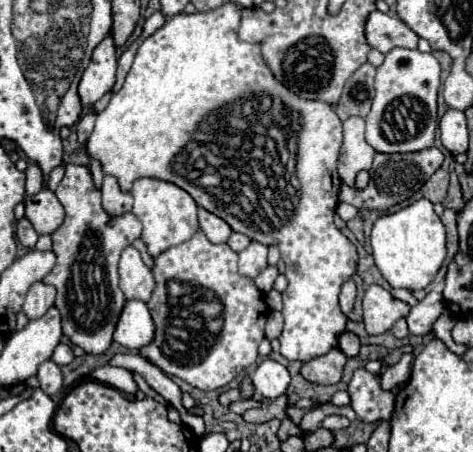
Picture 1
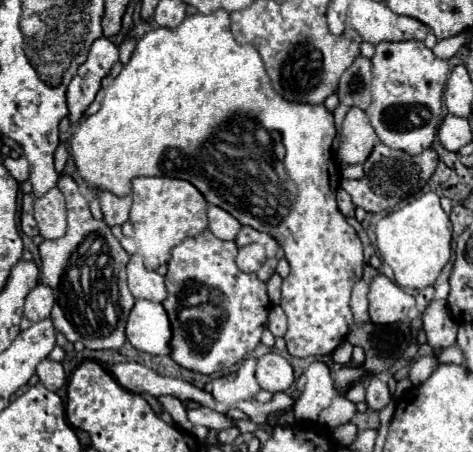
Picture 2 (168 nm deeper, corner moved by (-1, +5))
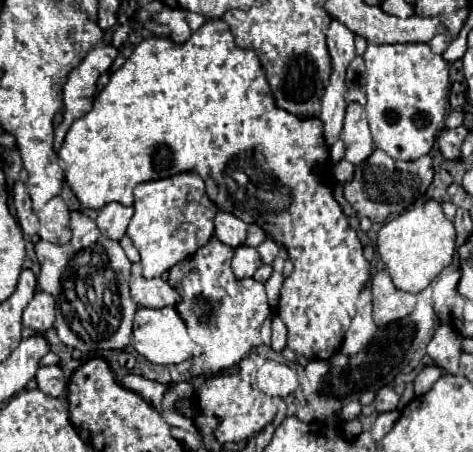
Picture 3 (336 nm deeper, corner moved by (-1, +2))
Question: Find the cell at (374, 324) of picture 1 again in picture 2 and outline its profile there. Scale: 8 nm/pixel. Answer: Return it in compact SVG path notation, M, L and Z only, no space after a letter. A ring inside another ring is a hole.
M378 274L370 282L368 302L370 302L370 320L374 324L392 324L408 314L408 310L414 306L414 296L406 294L398 284Z

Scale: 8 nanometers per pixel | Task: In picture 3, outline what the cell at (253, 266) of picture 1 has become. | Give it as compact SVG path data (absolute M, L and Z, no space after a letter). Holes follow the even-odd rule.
M240 245L234 249L234 259L232 259L232 271L238 279L244 279L244 277L252 277L254 271L262 265L260 261L260 255L254 247L248 247L248 245Z

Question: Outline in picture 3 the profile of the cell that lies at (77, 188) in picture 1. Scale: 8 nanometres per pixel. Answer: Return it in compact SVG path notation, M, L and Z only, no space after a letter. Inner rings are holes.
M82 211L70 213L72 241L66 245L52 245L38 241L34 245L40 263L38 285L56 301L54 329L58 339L80 351L126 349L132 341L132 323L136 303L130 299L130 261L116 241L106 239L90 217Z

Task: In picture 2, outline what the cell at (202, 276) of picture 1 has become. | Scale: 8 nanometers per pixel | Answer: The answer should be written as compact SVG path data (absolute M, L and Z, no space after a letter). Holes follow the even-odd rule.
M204 230L198 236L182 240L174 250L172 258L168 262L168 272L166 272L166 288L168 288L168 298L162 302L170 326L172 326L172 360L180 364L182 368L202 372L202 374L212 374L222 368L228 368L240 360L244 360L258 344L260 336L264 330L264 324L268 320L268 310L270 310L270 298L266 294L266 284L258 280L256 274L246 274L240 272L236 266L236 254L238 246L236 242L226 242L216 238L210 230Z

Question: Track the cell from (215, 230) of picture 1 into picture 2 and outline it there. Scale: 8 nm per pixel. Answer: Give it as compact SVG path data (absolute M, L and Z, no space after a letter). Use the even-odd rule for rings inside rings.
M208 204L208 220L210 220L208 228L220 240L234 240L238 230L242 228L242 224L234 216L230 216L226 210L214 204Z

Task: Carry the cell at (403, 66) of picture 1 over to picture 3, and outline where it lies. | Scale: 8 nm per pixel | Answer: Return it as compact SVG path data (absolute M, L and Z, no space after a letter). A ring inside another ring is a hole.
M426 43L372 45L364 55L366 65L366 117L374 147L392 159L418 159L428 155L434 135L448 109L448 63L434 55Z

